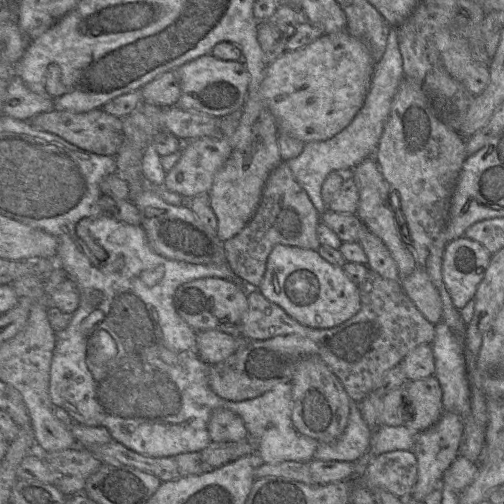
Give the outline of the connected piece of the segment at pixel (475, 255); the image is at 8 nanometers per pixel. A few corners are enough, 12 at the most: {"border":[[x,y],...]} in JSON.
{"border":[[465,236],[447,244],[442,276],[456,309],[474,298],[491,258]]}

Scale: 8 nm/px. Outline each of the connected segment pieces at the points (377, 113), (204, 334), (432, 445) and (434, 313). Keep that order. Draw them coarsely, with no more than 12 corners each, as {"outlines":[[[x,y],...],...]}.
{"outlines":[[[391,26],[344,130],[285,161],[320,216],[322,185],[375,157],[403,60]],[[239,325],[197,332],[197,349],[207,364],[232,355]],[[444,410],[412,448],[418,477],[410,499],[440,486],[458,456],[464,424]],[[417,267],[400,281],[405,294],[433,325],[442,319],[441,297]]]}

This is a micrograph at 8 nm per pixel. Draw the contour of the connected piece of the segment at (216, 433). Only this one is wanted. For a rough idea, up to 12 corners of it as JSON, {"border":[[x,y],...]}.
{"border":[[224,408],[212,413],[211,442],[248,439],[243,419]]}

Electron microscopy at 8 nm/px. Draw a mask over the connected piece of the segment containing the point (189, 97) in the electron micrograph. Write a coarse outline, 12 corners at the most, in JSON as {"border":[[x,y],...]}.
{"border":[[206,54],[175,71],[178,107],[217,118],[243,108],[241,60]]}

